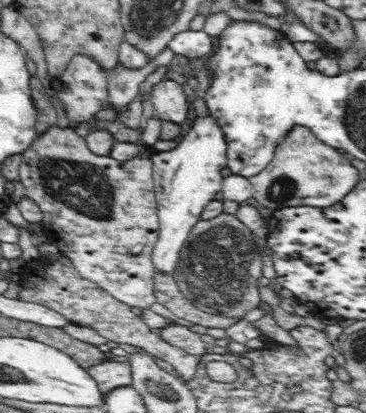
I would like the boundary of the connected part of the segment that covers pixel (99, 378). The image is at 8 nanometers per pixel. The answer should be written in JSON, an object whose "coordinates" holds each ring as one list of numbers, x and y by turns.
{"coordinates":[[104,362,86,370,91,377,95,378,99,390,103,395,117,387,130,386,132,384,132,371,130,363]]}

